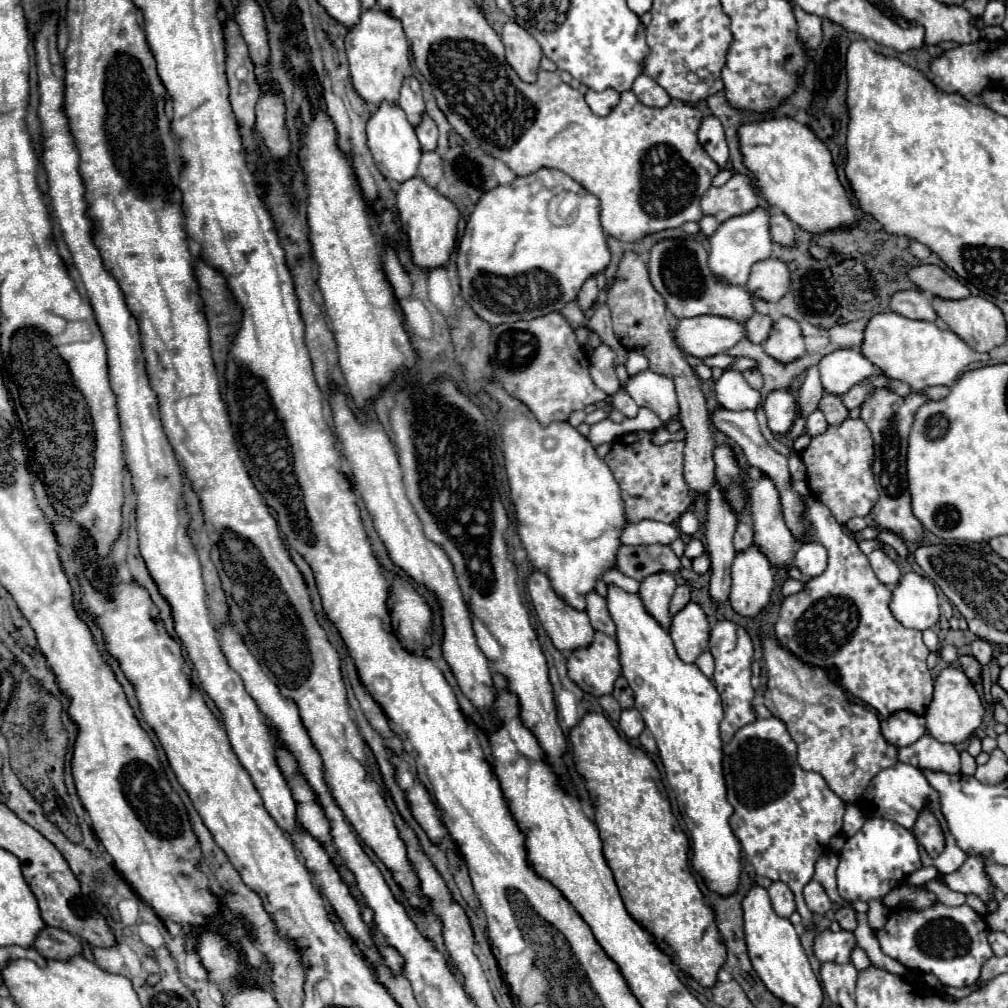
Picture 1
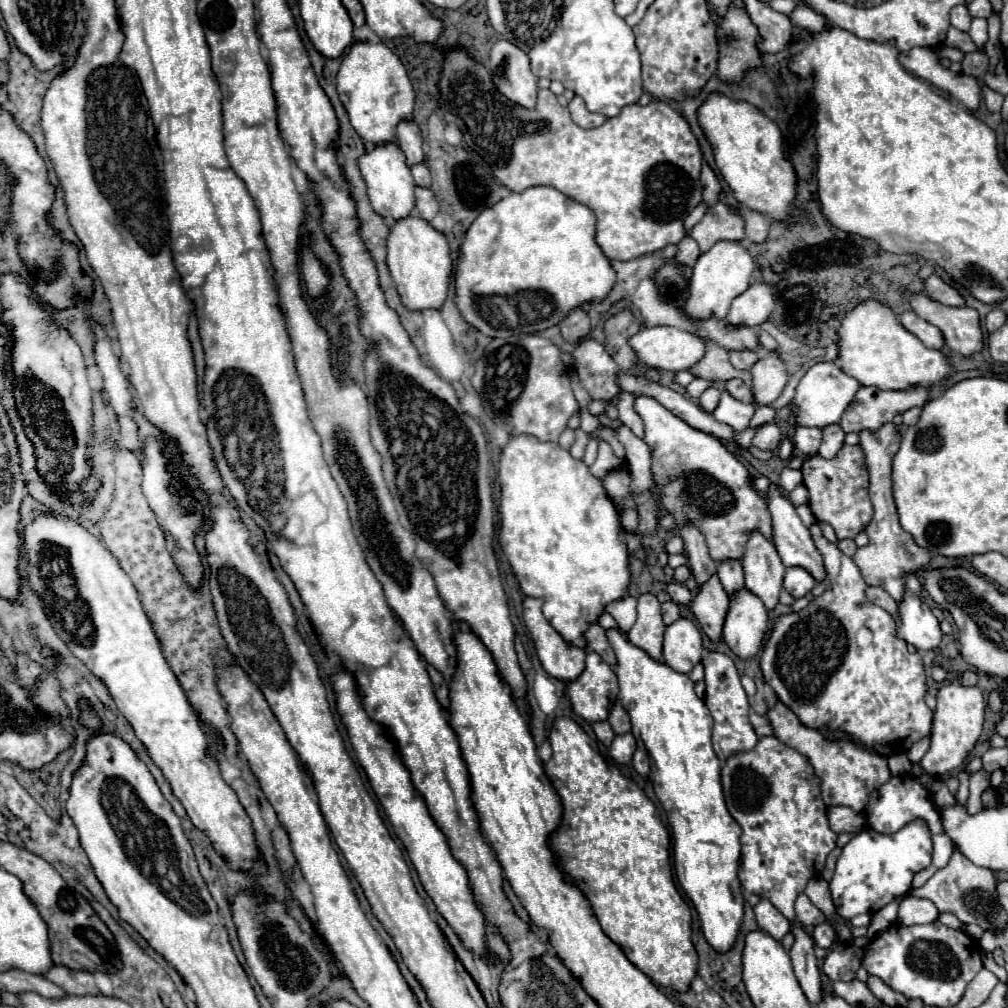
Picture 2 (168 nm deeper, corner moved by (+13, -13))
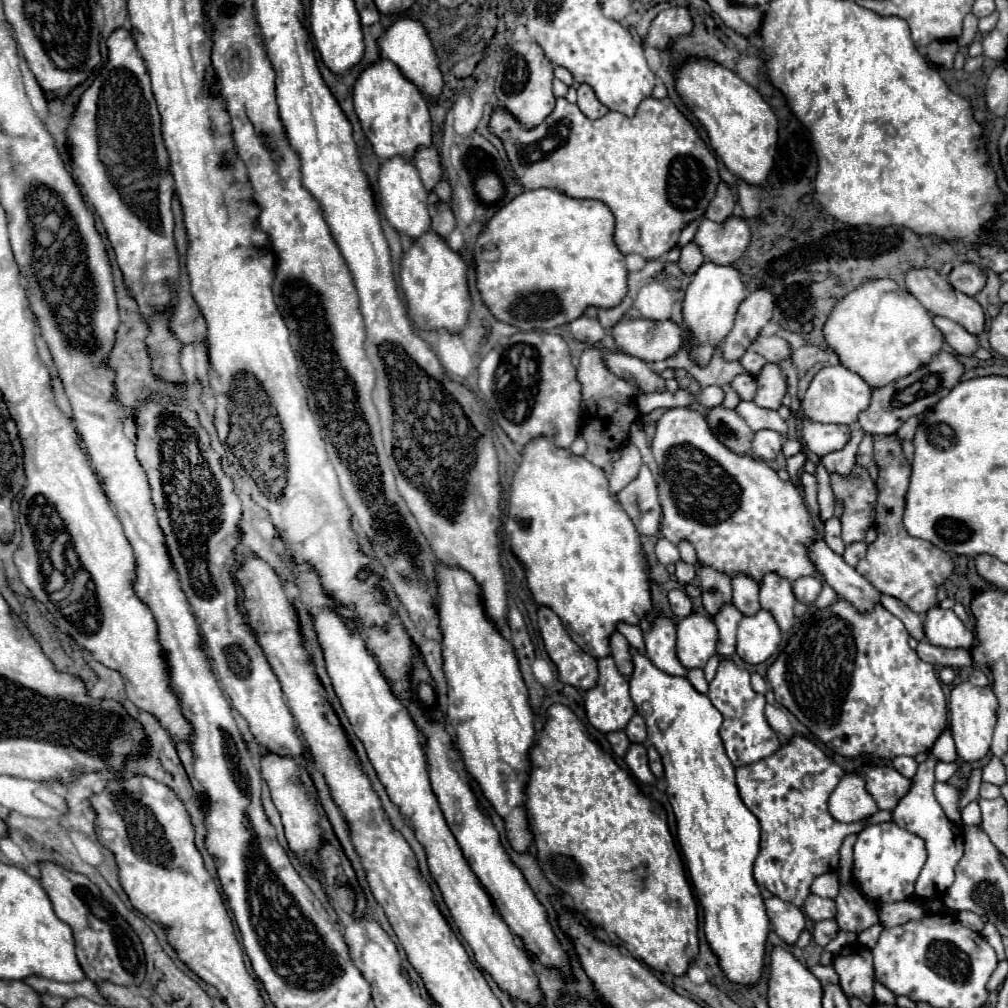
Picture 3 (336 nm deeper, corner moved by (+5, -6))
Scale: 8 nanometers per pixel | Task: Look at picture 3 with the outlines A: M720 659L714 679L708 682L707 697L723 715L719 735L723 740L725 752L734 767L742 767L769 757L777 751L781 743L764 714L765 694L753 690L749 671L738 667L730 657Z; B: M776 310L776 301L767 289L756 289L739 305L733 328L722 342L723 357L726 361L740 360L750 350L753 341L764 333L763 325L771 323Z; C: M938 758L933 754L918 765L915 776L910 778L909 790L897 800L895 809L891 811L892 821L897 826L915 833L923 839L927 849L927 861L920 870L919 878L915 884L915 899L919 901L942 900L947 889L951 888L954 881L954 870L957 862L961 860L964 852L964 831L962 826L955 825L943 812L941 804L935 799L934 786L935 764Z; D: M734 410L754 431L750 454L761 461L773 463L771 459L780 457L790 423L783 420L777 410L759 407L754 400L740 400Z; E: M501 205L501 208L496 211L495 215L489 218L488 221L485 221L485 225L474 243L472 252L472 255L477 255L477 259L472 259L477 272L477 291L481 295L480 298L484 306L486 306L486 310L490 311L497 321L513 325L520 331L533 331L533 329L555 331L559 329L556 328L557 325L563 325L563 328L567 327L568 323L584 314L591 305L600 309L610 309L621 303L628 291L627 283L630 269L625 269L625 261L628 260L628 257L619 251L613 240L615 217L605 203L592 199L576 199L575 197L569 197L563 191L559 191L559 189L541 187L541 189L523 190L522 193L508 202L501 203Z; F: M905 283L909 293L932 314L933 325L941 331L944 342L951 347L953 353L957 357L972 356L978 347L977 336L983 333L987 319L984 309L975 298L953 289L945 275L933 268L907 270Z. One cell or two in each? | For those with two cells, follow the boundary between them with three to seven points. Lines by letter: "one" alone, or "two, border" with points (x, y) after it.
A: one
B: one
C: one
D: two, border (754, 432), (761, 428), (770, 428), (784, 436)
E: one
F: two, border (932, 315), (946, 316), (976, 336)

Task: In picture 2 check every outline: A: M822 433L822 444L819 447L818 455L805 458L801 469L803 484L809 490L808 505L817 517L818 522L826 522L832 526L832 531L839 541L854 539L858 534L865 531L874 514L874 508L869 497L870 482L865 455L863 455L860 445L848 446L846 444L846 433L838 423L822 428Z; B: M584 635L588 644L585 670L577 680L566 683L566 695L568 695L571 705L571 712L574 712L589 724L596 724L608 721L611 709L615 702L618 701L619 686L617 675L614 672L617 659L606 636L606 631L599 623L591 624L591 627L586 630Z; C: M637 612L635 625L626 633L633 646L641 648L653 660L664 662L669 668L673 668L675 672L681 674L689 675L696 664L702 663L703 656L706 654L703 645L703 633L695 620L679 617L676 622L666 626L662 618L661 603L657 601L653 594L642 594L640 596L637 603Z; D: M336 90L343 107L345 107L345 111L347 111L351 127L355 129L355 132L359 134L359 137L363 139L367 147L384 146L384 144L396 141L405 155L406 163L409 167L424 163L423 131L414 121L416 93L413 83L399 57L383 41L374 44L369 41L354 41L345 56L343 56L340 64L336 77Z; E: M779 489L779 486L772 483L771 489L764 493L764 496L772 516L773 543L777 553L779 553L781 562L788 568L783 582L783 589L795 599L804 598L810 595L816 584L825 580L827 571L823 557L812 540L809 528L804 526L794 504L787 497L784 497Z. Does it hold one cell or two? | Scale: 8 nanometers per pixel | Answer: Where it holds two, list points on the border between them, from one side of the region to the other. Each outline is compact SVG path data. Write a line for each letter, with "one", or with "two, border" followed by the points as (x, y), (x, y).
A: two, border (845, 442), (837, 454), (831, 458), (826, 459), (818, 455)
B: two, border (586, 651), (595, 651), (613, 669)
C: two, border (666, 626), (661, 646), (662, 659), (664, 661)
D: two, border (413, 121), (404, 120), (396, 128), (396, 140)
E: two, border (788, 569), (791, 566), (802, 567), (817, 583)

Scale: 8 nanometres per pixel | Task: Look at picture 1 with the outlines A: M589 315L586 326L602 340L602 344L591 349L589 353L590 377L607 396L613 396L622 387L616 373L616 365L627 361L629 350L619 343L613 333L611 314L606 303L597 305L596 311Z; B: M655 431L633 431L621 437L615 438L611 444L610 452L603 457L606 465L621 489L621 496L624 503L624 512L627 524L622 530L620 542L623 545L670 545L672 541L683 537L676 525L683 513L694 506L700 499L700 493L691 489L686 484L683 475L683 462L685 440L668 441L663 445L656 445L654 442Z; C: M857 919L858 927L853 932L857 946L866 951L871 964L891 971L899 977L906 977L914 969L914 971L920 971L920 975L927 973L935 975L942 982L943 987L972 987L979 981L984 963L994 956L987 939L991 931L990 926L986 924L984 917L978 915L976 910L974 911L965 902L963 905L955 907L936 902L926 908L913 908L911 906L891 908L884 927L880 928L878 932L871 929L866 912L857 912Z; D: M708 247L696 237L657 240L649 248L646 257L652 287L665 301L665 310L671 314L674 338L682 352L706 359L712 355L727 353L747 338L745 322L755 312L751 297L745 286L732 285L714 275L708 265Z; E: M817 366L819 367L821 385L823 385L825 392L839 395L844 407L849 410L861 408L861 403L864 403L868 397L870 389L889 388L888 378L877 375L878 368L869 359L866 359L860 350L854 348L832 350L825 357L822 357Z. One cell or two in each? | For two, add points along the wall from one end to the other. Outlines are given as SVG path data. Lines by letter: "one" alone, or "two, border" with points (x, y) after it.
A: two, border (602, 344), (607, 344), (613, 350), (615, 353), (614, 362), (616, 364)
B: two, border (627, 522), (653, 519), (675, 524)
C: two, border (875, 932), (875, 937), (881, 949), (900, 962), (908, 972)
D: two, border (674, 320), (699, 314), (717, 314), (719, 316), (730, 316), (744, 324)
E: two, border (876, 374), (857, 382), (840, 396)

